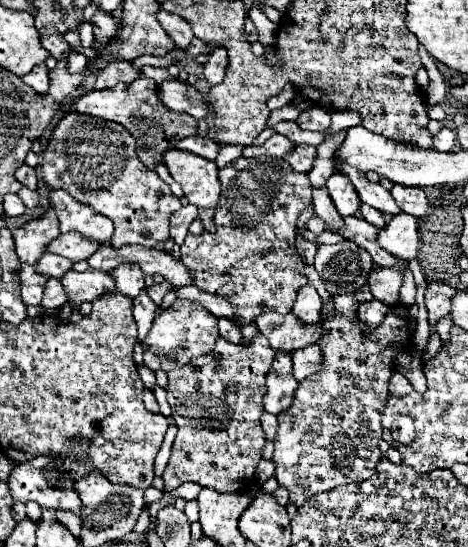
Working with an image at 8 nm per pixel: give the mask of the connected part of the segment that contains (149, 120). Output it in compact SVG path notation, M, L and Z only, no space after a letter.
M138 77L130 85L116 85L114 89L104 89L104 91L90 91L84 97L80 97L74 103L78 113L86 113L92 117L100 117L106 121L114 121L126 127L130 135L134 135L138 143L138 159L148 167L156 169L156 163L162 163L164 153L168 149L176 147L176 141L186 139L190 135L196 135L198 121L190 117L188 113L178 113L170 111L158 101L158 83L148 79L148 77Z

